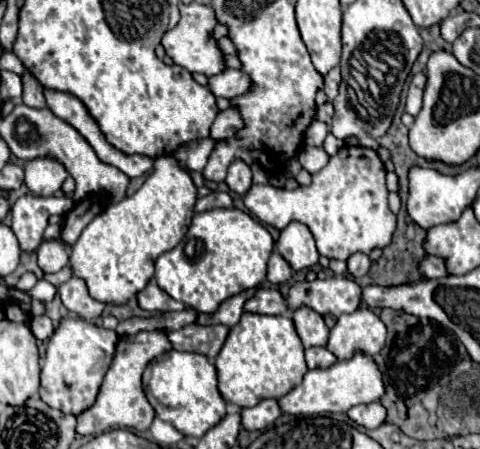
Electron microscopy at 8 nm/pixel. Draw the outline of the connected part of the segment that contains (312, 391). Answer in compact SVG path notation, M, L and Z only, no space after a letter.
M356 352L350 360L336 362L334 366L330 366L326 370L322 370L322 368L308 370L302 384L292 388L278 402L280 402L280 410L286 414L320 416L326 412L348 412L352 406L370 404L370 402L380 400L382 394L384 394L384 384L382 384L382 374L380 374L376 362L370 356Z

